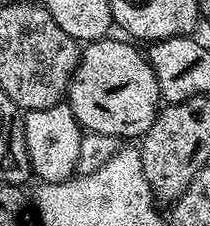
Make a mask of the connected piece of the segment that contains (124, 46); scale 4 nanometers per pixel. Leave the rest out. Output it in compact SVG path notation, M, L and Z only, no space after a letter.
M115 38L99 39L96 43L88 43L82 48L79 64L67 87L65 102L73 109L73 117L83 131L109 133L120 141L135 141L148 131L161 110L159 86L146 54L142 50L138 51L134 42Z

